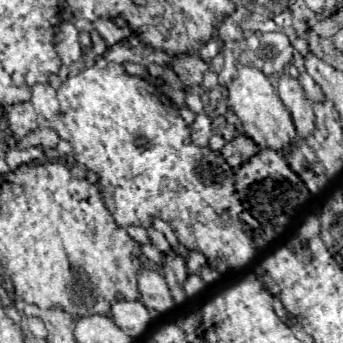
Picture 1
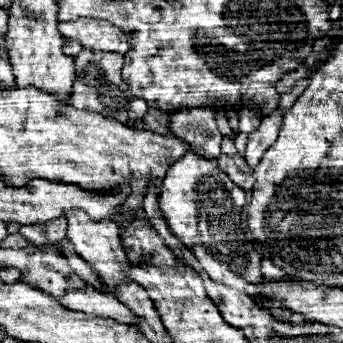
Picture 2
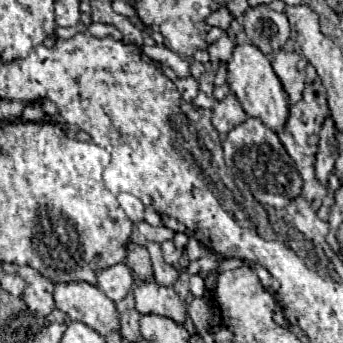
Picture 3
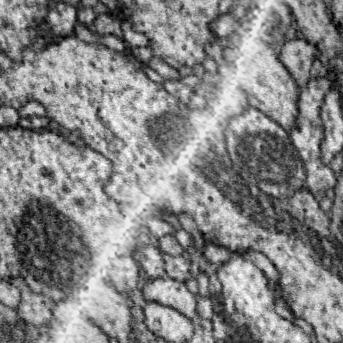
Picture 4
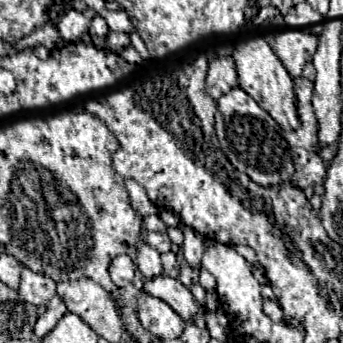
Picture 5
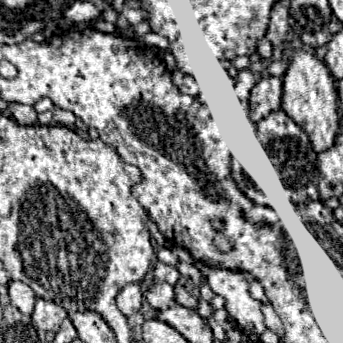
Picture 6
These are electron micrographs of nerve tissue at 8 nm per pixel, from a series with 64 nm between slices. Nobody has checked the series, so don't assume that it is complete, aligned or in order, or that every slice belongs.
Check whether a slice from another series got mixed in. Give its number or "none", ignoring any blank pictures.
2

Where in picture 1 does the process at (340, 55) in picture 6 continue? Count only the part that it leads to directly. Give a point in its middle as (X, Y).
(300, 106)

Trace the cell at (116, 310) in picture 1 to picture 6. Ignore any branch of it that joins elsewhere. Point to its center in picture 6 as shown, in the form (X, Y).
(128, 301)

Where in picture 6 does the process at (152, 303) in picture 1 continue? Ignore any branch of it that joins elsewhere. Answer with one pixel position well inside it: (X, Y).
(161, 295)

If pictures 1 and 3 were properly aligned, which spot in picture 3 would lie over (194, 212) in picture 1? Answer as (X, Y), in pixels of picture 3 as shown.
(182, 184)

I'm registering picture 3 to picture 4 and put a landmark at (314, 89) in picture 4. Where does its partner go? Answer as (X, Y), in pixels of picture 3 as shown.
(309, 97)

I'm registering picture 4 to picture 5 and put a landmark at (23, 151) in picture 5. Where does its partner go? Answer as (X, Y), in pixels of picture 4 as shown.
(24, 183)

